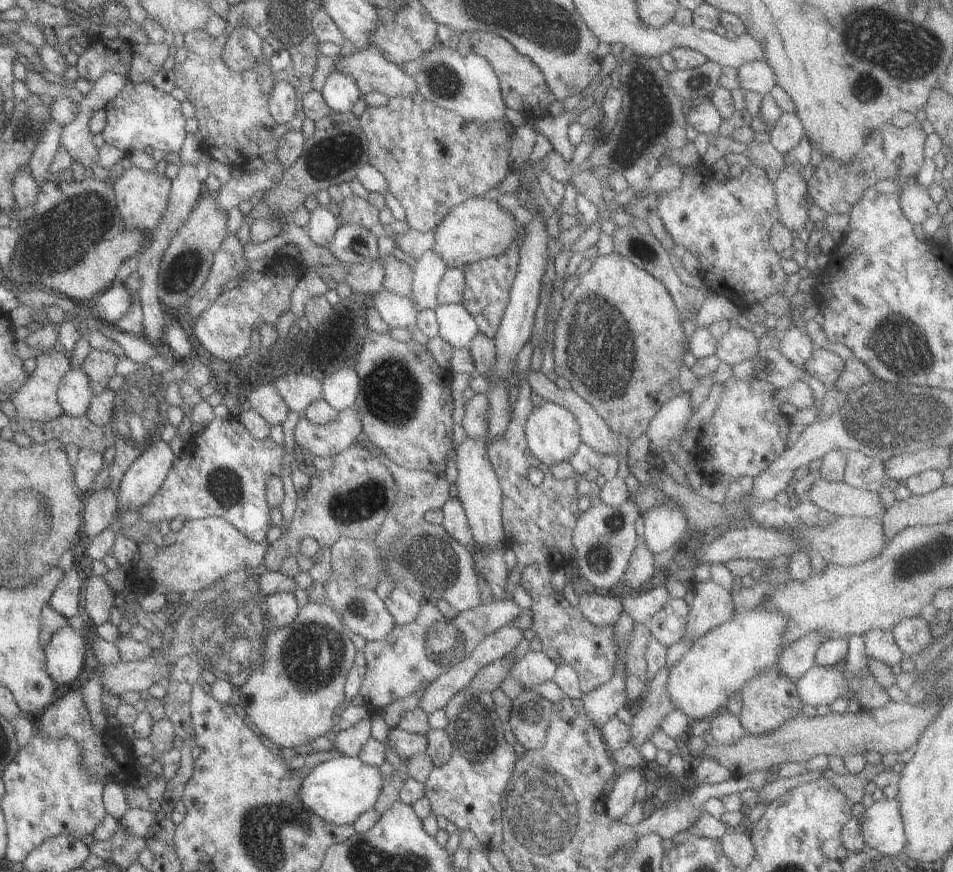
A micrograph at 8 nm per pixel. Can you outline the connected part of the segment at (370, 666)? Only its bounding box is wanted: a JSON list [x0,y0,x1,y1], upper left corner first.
[358,608,435,709]

